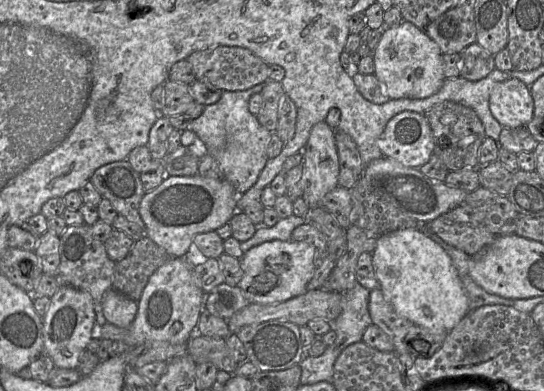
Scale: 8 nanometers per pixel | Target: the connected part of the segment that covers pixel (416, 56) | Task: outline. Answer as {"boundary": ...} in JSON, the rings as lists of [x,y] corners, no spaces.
{"boundary":[[[408,21],[387,28],[373,53],[374,75],[389,99],[424,99],[437,93],[444,81],[438,44]]]}

